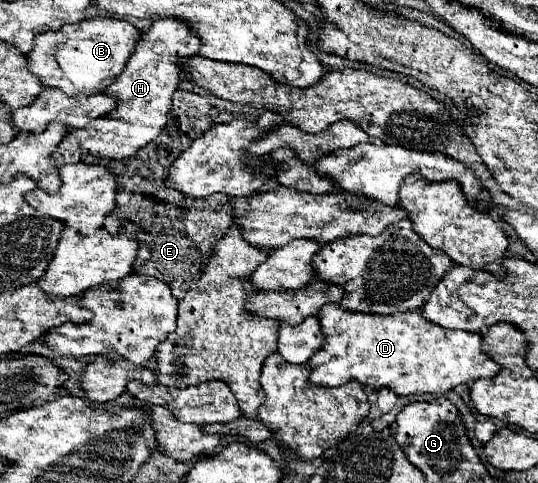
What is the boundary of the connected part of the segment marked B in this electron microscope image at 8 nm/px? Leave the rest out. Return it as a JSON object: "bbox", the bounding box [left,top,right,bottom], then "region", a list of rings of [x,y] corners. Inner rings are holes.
{"bbox":[29,16,141,96],"region":[[[99,16],[83,20],[79,24],[63,26],[55,32],[45,32],[35,38],[35,46],[29,52],[29,70],[39,76],[45,86],[61,88],[69,96],[77,94],[99,94],[103,92],[125,68],[129,54],[135,52],[135,46],[141,38],[141,32],[127,20]]]}

